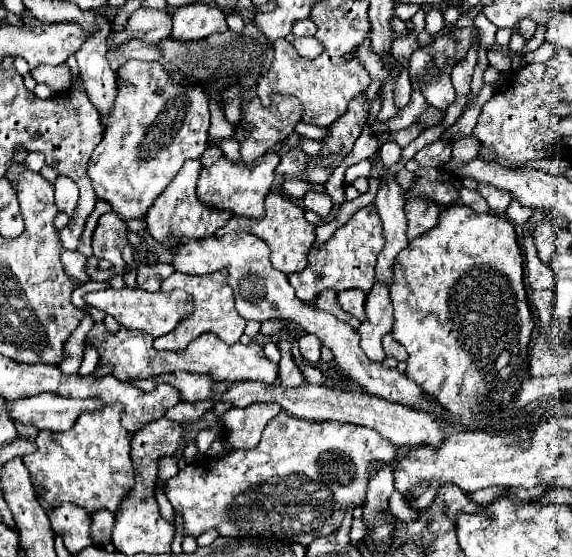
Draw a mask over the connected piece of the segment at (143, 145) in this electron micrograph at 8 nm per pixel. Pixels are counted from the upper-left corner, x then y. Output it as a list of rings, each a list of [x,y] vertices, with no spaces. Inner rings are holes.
[[[128,60],[120,70],[118,78],[122,80],[122,88],[114,100],[114,108],[106,116],[102,116],[104,138],[94,148],[88,162],[88,178],[92,180],[94,192],[100,200],[112,206],[112,212],[122,216],[122,220],[144,218],[148,208],[160,196],[160,192],[170,184],[170,180],[178,174],[182,164],[190,158],[200,158],[208,148],[208,96],[200,84],[184,82],[172,84],[170,74],[158,62],[142,62]]]

